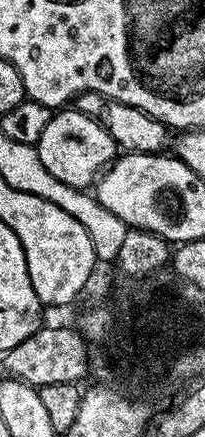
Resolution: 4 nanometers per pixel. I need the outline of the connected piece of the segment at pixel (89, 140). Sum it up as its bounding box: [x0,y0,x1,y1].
[35,107,115,190]

